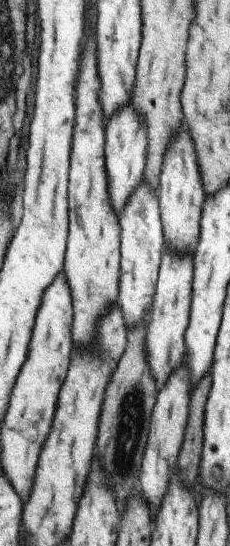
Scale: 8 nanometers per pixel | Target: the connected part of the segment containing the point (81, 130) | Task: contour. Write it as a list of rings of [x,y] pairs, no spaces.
[[[93,38],[83,48],[81,64],[75,86],[75,126],[73,126],[73,146],[71,146],[71,164],[69,164],[69,184],[67,184],[67,202],[69,202],[69,236],[67,236],[67,248],[65,248],[65,264],[63,274],[65,282],[71,292],[73,300],[73,322],[71,322],[71,338],[73,348],[87,346],[93,340],[95,334],[95,322],[101,320],[109,310],[109,306],[116,304],[119,284],[119,259],[120,259],[120,230],[118,218],[112,211],[108,201],[108,182],[105,174],[103,126],[104,118],[101,118],[101,108],[97,102],[97,70],[95,70],[95,52],[93,52]]]

